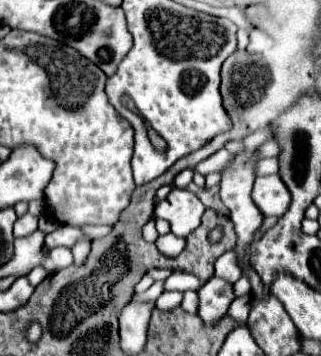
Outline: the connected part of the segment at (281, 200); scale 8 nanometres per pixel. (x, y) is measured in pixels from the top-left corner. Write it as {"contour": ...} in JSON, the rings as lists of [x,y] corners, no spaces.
{"contour":[[[279,174],[259,176],[253,186],[253,200],[265,216],[283,216],[291,204],[291,194]]]}

